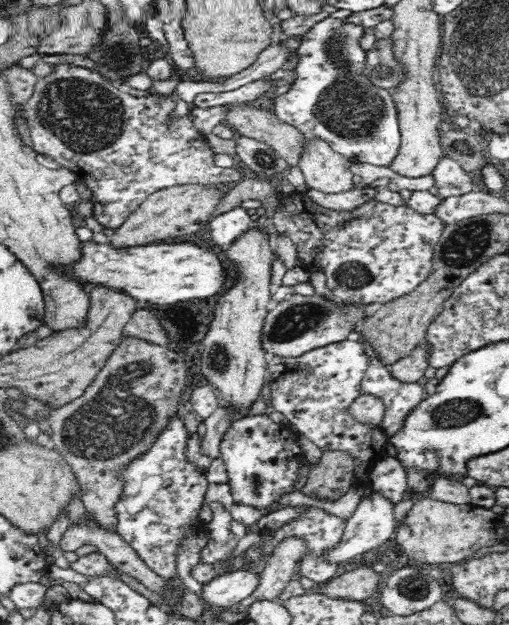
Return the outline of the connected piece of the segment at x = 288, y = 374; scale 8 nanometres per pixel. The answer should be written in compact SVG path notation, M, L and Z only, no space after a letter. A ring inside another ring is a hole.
M353 337L348 341L333 343L303 353L299 357L269 356L267 372L269 374L269 389L271 389L271 403L276 411L283 413L289 420L291 427L297 433L309 438L323 452L339 451L350 455L352 459L351 486L365 484L370 487L372 472L375 465L389 457L387 454L388 436L381 426L358 421L350 412L351 405L363 395L362 382L366 377L371 358L367 355L365 346Z

